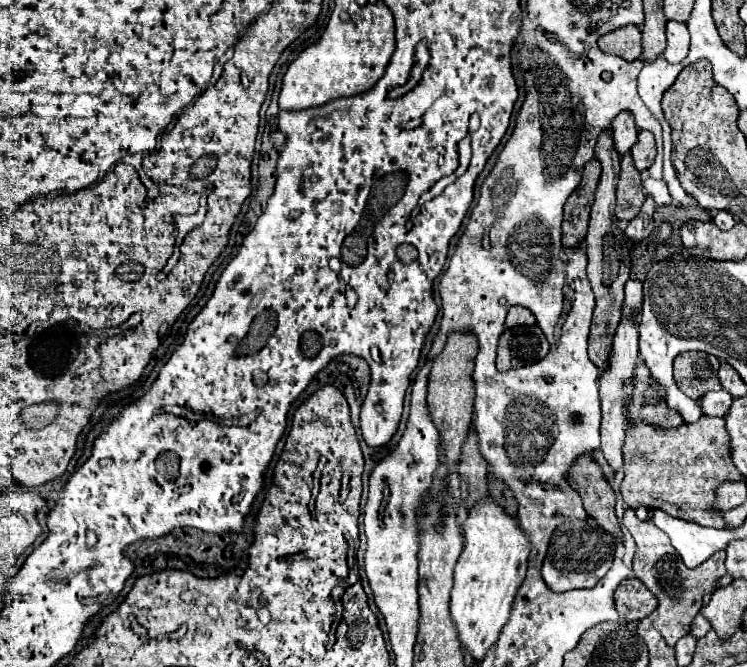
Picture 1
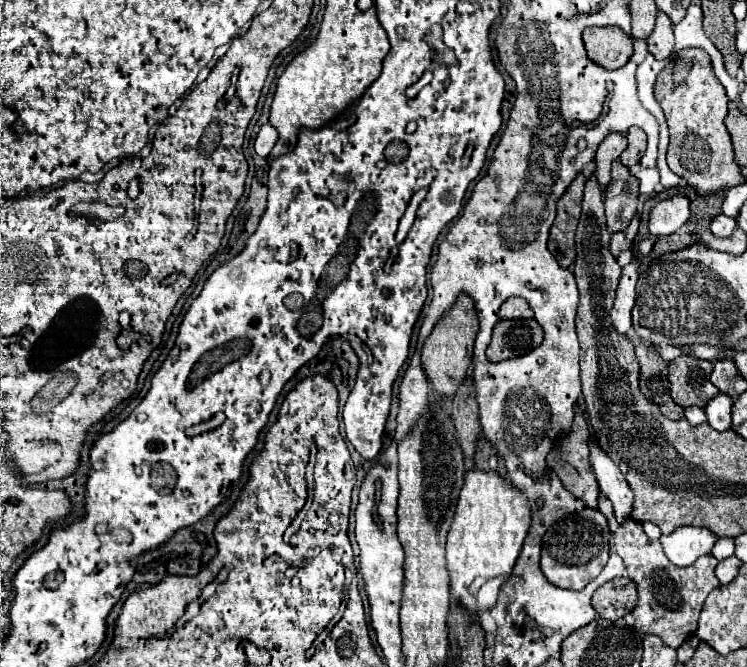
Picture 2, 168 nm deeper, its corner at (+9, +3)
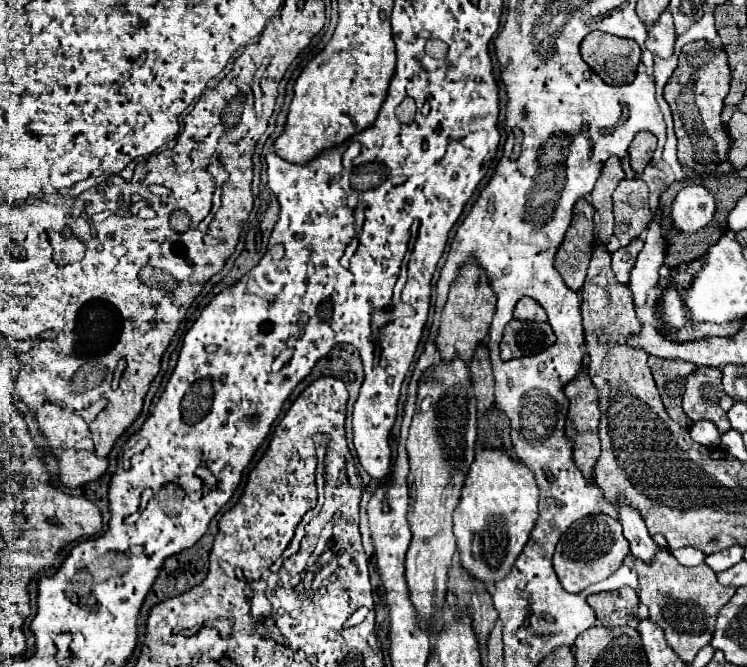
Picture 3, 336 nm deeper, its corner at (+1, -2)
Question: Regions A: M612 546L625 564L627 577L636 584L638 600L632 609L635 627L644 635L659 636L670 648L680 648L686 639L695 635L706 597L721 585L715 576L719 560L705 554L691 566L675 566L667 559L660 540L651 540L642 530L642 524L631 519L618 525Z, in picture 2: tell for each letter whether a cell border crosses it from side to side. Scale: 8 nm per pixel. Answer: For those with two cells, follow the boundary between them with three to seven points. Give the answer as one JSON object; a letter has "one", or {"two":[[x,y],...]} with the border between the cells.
{"A":"one"}

